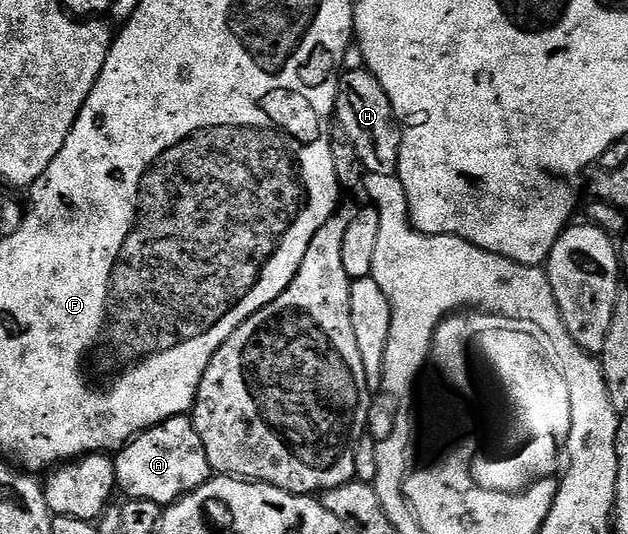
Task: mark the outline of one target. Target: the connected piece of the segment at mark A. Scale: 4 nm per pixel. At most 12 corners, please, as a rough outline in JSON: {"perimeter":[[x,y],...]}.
{"perimeter":[[193,420],[145,429],[114,457],[118,489],[163,507],[212,470]]}

